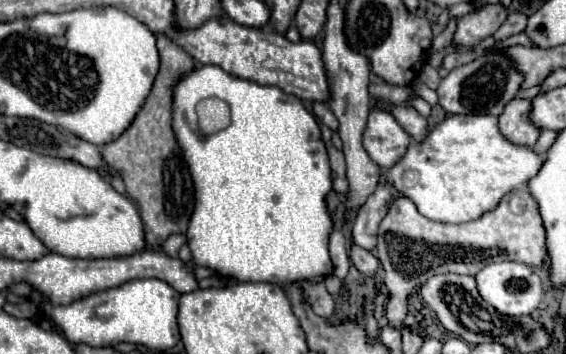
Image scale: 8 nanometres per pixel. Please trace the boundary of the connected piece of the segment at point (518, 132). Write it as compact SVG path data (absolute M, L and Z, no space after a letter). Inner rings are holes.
M511 100L499 116L499 128L513 144L533 146L537 142L541 128L531 122L529 112L531 100Z

